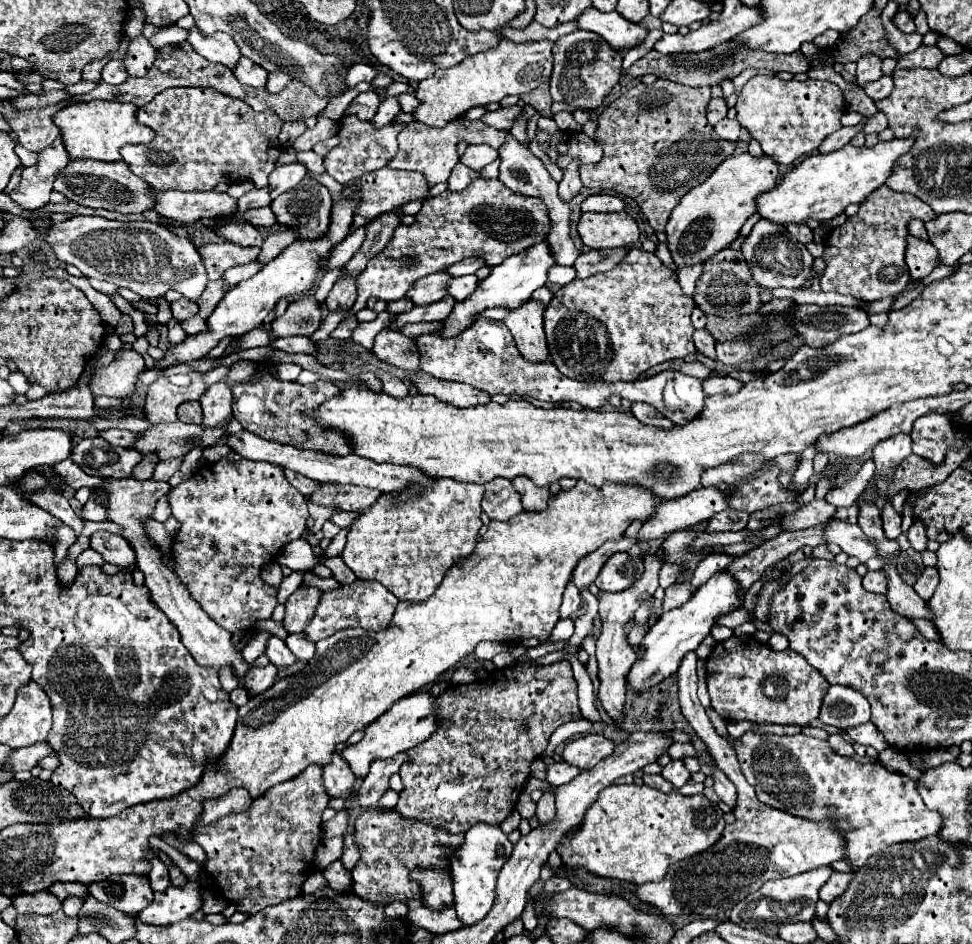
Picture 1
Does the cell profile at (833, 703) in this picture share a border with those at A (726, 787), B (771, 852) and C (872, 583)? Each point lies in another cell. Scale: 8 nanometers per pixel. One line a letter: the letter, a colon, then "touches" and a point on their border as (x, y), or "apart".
A: apart
B: apart
C: apart

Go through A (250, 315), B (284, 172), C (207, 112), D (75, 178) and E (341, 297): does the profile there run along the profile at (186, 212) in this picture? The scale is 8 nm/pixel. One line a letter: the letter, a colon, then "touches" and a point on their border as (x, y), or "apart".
A: apart
B: apart
C: touches (182, 191)
D: touches (151, 198)
E: apart

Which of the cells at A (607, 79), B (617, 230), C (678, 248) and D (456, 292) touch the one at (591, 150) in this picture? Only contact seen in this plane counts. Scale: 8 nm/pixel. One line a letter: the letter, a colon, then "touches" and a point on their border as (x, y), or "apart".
A: apart
B: apart
C: apart
D: apart

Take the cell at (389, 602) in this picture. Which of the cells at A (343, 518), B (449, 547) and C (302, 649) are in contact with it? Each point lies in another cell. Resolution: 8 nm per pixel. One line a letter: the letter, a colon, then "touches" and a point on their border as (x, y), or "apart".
A: apart
B: touches (382, 585)
C: touches (308, 638)

